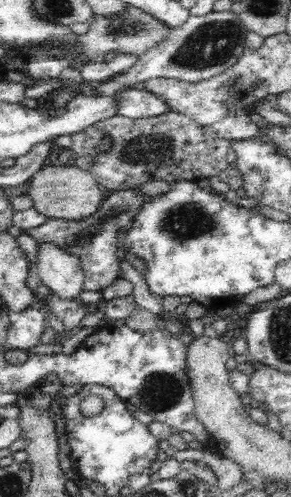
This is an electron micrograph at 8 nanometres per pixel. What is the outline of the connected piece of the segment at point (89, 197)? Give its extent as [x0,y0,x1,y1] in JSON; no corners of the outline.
[24,165,106,221]

